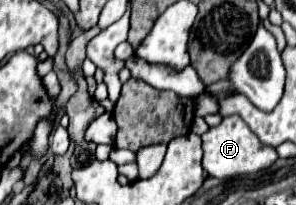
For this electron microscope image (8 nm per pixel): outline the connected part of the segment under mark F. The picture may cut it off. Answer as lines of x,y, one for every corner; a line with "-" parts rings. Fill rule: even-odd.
239,115
223,117
217,127
211,127
201,135
203,141
203,169
207,175
217,179
229,179
243,173
257,173
259,169
267,169
275,163
277,151
271,145
259,143
257,135
239,119

